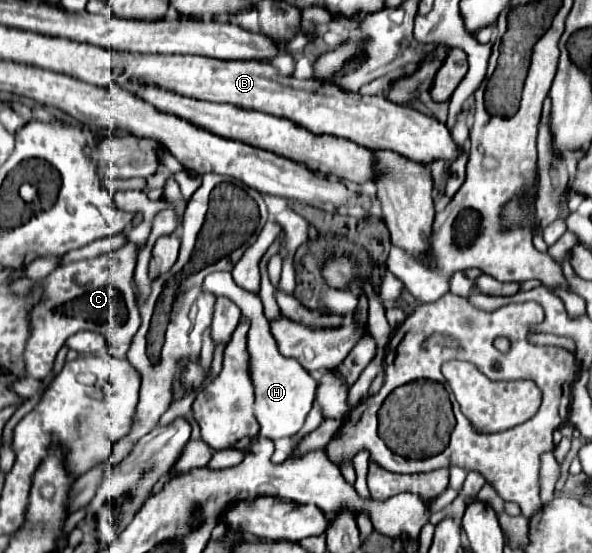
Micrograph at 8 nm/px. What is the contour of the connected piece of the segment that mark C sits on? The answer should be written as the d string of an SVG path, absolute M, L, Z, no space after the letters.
M126 242L126 248L118 248L92 260L60 266L42 280L46 300L32 310L32 334L24 354L26 372L30 378L48 378L54 372L58 350L72 334L80 330L94 330L104 334L110 346L110 354L116 358L126 358L132 336L140 328L136 292L132 286L136 256L138 246L134 242Z

